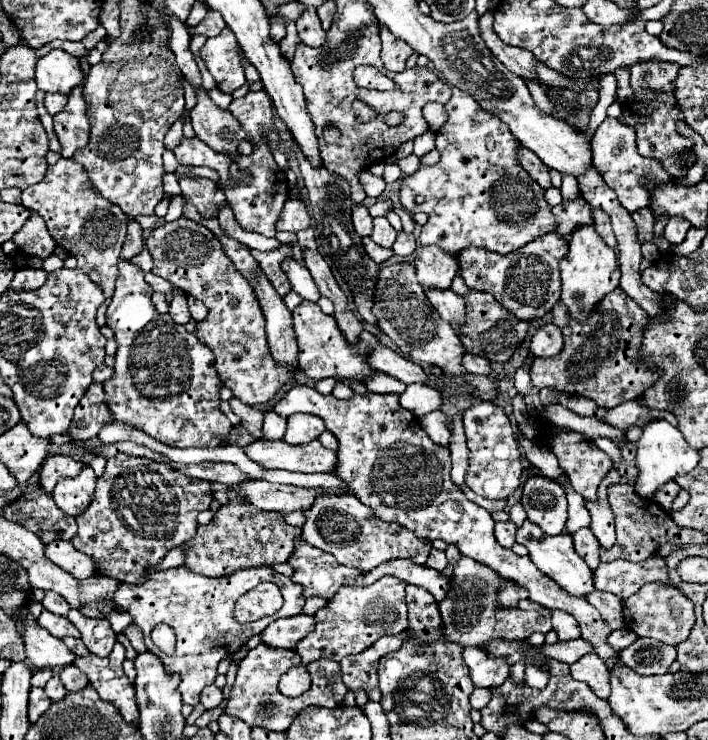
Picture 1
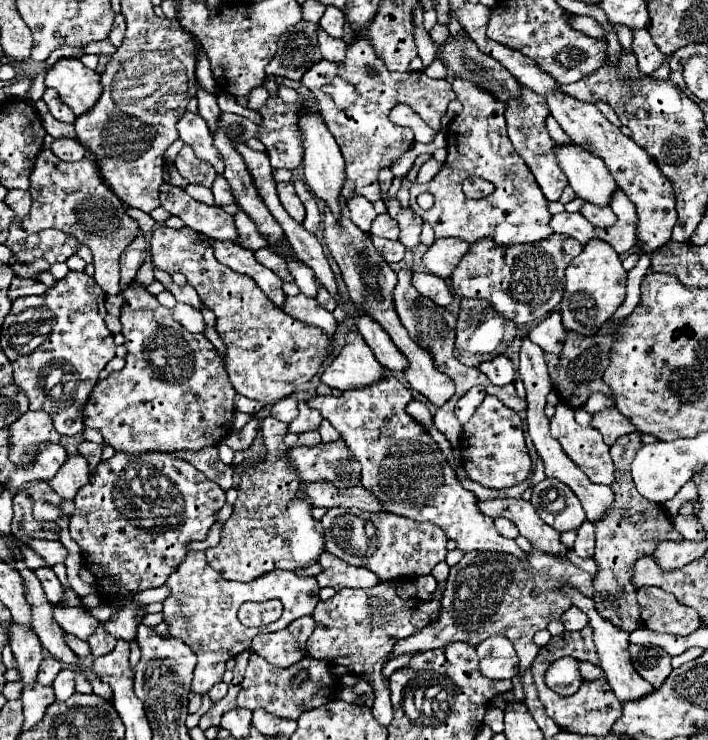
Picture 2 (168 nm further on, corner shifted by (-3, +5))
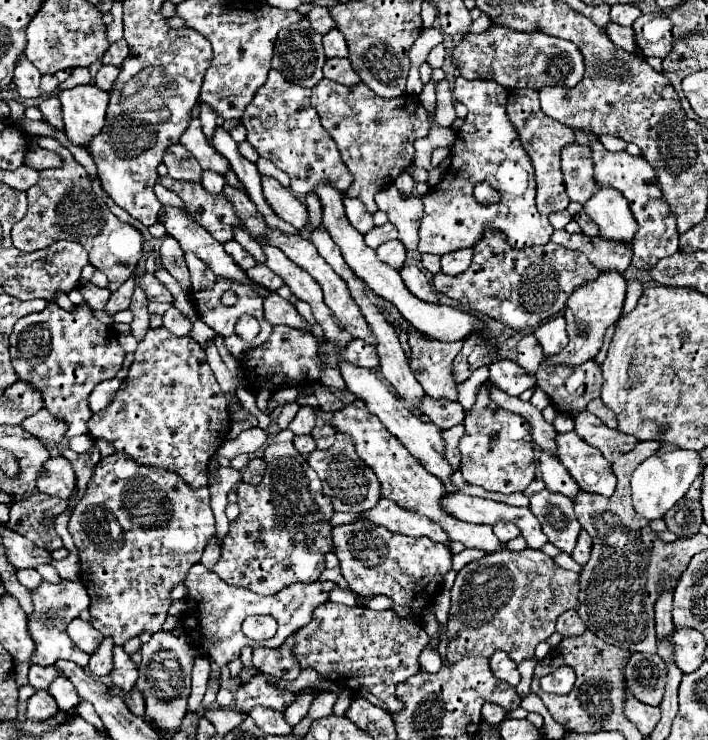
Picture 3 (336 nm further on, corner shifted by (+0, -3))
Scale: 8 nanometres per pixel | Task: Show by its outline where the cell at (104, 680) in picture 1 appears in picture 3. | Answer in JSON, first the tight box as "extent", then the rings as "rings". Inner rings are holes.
{"extent":[111,645,137,695],"rings":[[[117,645],[113,649],[113,659],[115,659],[115,667],[111,671],[113,685],[123,689],[125,695],[129,695],[131,687],[137,681],[137,665],[131,661],[131,657],[125,653],[125,649],[117,647]]]}

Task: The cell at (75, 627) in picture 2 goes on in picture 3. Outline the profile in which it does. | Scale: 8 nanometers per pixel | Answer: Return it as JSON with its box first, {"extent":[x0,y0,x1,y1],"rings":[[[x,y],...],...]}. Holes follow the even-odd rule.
{"extent":[67,619,103,655],"rings":[[[73,619],[69,629],[67,629],[67,633],[75,641],[75,645],[81,651],[89,653],[89,655],[95,653],[95,649],[99,647],[99,643],[103,639],[103,635],[95,627],[91,627],[87,621],[83,621],[83,619]]]}

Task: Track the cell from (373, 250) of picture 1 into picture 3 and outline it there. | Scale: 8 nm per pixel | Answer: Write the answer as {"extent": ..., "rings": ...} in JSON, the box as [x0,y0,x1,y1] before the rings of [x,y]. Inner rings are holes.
{"extent":[377,239,407,269],"rings":[[[397,239],[387,241],[387,243],[383,243],[383,245],[377,249],[377,257],[379,257],[381,261],[385,261],[387,265],[395,267],[395,269],[401,269],[401,267],[405,265],[405,259],[407,259],[405,253],[407,253],[407,251],[403,249],[403,243],[397,241]]]}

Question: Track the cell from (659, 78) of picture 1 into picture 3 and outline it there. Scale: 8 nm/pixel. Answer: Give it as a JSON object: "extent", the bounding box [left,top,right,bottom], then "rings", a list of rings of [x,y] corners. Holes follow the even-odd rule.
{"extent":[605,21,641,55],"rings":[[[609,21],[607,27],[605,27],[605,33],[611,37],[611,41],[613,41],[617,47],[621,47],[621,49],[625,49],[625,51],[631,51],[631,53],[635,53],[635,55],[641,55],[641,51],[635,47],[633,29],[631,29],[631,27],[621,27],[621,25],[615,25],[613,21]]]}

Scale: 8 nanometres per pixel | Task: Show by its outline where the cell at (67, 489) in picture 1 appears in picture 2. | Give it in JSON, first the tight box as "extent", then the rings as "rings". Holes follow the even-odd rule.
{"extent":[50,455,90,501],"rings":[[[68,455],[66,463],[58,469],[56,477],[50,479],[50,487],[66,501],[74,501],[78,489],[90,481],[90,465],[82,455]]]}

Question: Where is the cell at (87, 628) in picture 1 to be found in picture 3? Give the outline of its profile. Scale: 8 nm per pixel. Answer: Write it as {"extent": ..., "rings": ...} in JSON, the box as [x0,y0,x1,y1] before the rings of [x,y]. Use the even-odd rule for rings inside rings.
{"extent":[89,637,113,677],"rings":[[[105,637],[99,645],[99,649],[91,655],[91,661],[89,661],[89,671],[97,677],[103,677],[103,675],[109,675],[111,669],[113,669],[113,641],[111,637]]]}

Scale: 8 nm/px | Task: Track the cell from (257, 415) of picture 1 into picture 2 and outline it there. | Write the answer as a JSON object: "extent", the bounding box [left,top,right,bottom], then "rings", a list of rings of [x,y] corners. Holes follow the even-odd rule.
{"extent":[206,417,324,581],"rings":[[[272,417],[260,419],[260,431],[268,455],[256,467],[242,473],[238,485],[238,499],[234,503],[232,517],[224,523],[220,533],[220,543],[206,549],[208,565],[218,571],[224,579],[232,581],[252,581],[272,569],[300,569],[318,561],[324,551],[324,529],[310,513],[312,505],[306,497],[296,497],[298,477],[294,471],[280,461],[286,453],[284,435],[288,431],[286,423]]]}

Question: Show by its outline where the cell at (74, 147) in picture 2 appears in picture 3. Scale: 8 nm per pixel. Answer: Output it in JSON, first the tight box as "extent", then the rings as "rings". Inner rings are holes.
{"extent":[25,147,61,171],"rings":[[[33,147],[27,151],[27,157],[25,157],[25,165],[27,167],[33,167],[37,171],[43,171],[43,169],[51,169],[51,167],[61,167],[61,159],[59,155],[55,155],[53,151],[45,151],[41,147]]]}

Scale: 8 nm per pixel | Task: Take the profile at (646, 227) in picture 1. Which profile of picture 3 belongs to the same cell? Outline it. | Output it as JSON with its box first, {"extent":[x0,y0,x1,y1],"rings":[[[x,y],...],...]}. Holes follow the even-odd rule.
{"extent":[623,280,643,313],"rings":[[[630,280],[627,282],[627,292],[623,305],[623,313],[631,312],[637,305],[639,299],[643,294],[643,286],[637,280]]]}

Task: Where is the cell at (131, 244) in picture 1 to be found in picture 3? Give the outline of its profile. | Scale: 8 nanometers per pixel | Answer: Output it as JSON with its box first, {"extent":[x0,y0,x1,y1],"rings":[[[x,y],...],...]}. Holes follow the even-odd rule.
{"extent":[105,277,135,317],"rings":[[[131,277],[131,279],[127,279],[115,293],[111,293],[111,299],[109,299],[107,305],[105,305],[105,313],[113,317],[115,313],[129,309],[131,295],[133,295],[133,287],[135,287],[135,279]]]}

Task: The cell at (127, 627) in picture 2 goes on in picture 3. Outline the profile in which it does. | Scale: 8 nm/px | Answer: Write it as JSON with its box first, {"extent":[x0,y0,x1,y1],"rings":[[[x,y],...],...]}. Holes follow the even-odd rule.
{"extent":[69,453,215,645],"rings":[[[119,453],[103,457],[95,465],[87,491],[69,519],[69,533],[79,551],[81,583],[91,597],[91,625],[105,637],[113,637],[115,645],[123,645],[141,631],[157,633],[163,627],[173,603],[171,589],[187,577],[191,565],[201,559],[205,545],[215,535],[209,503],[209,487],[191,489],[177,473],[167,473],[167,469],[161,475],[159,469],[137,465]]]}

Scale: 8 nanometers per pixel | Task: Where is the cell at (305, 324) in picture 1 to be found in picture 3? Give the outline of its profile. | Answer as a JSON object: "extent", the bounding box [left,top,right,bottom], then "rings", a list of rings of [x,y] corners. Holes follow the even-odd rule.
{"extent":[265,293,309,329],"rings":[[[275,293],[265,297],[265,319],[271,325],[289,325],[295,329],[309,327],[307,321],[297,313],[297,309],[289,301],[285,301],[283,297],[279,297]]]}

